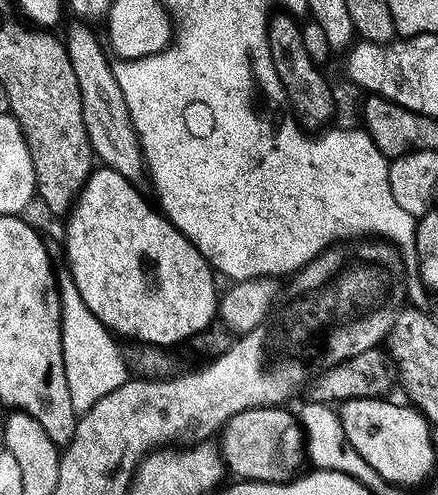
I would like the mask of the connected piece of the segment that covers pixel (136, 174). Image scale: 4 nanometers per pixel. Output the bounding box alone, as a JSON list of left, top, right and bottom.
[65,23,145,183]

